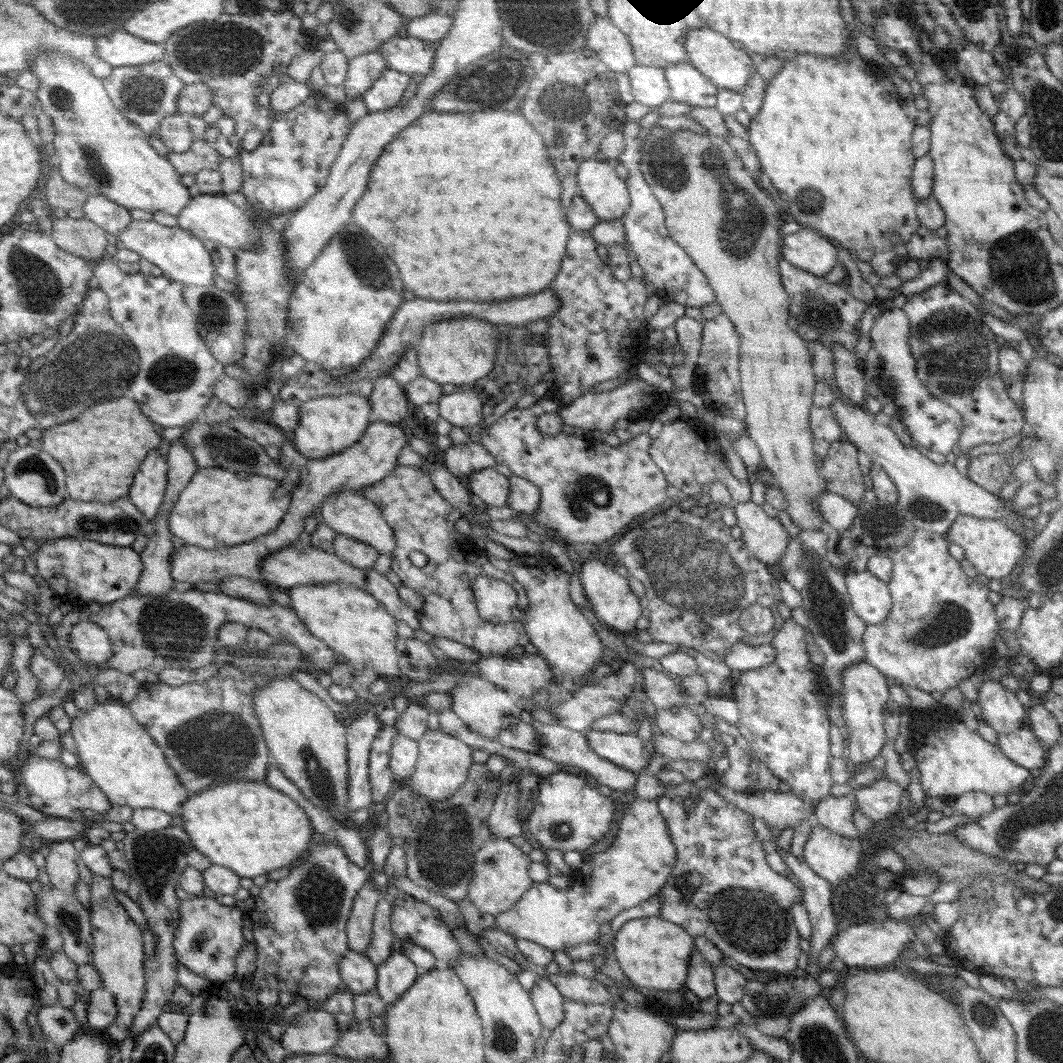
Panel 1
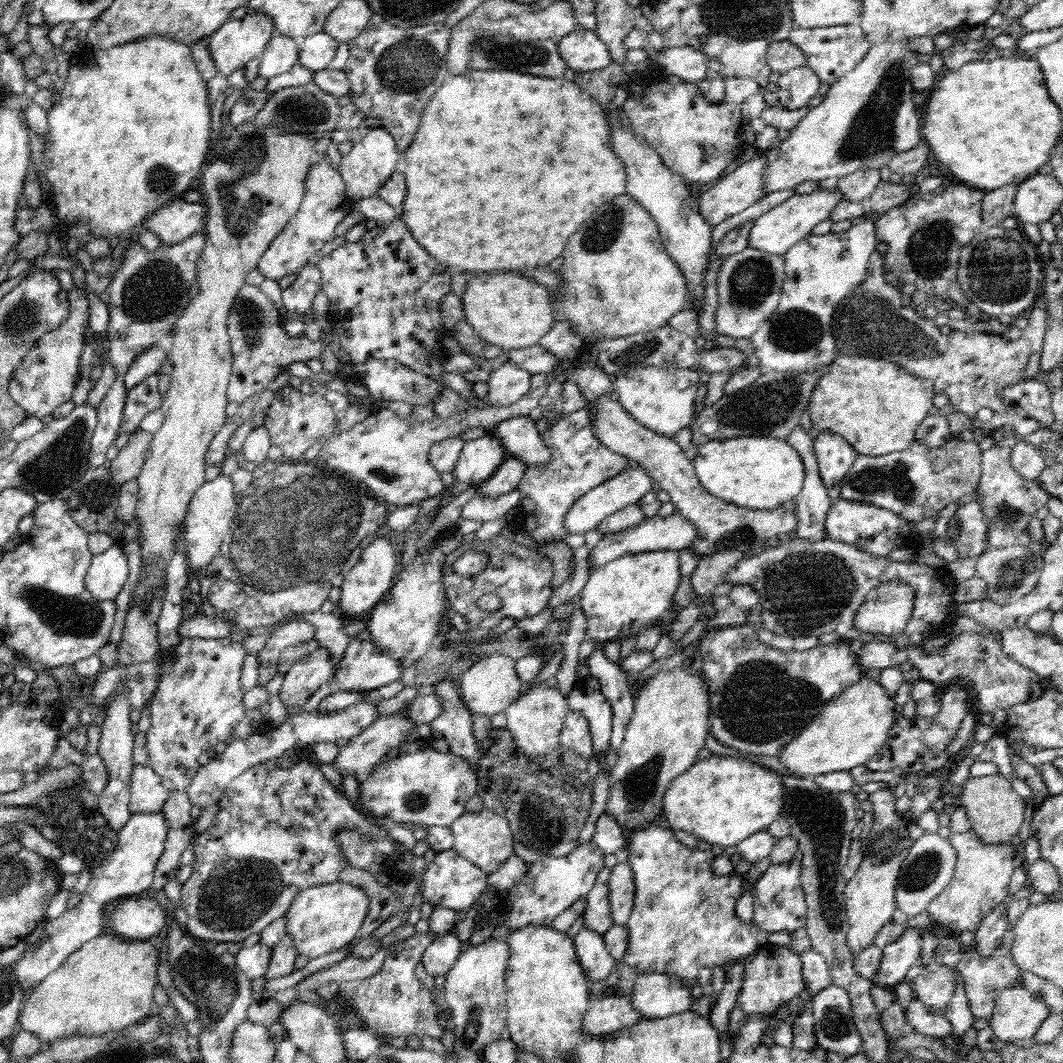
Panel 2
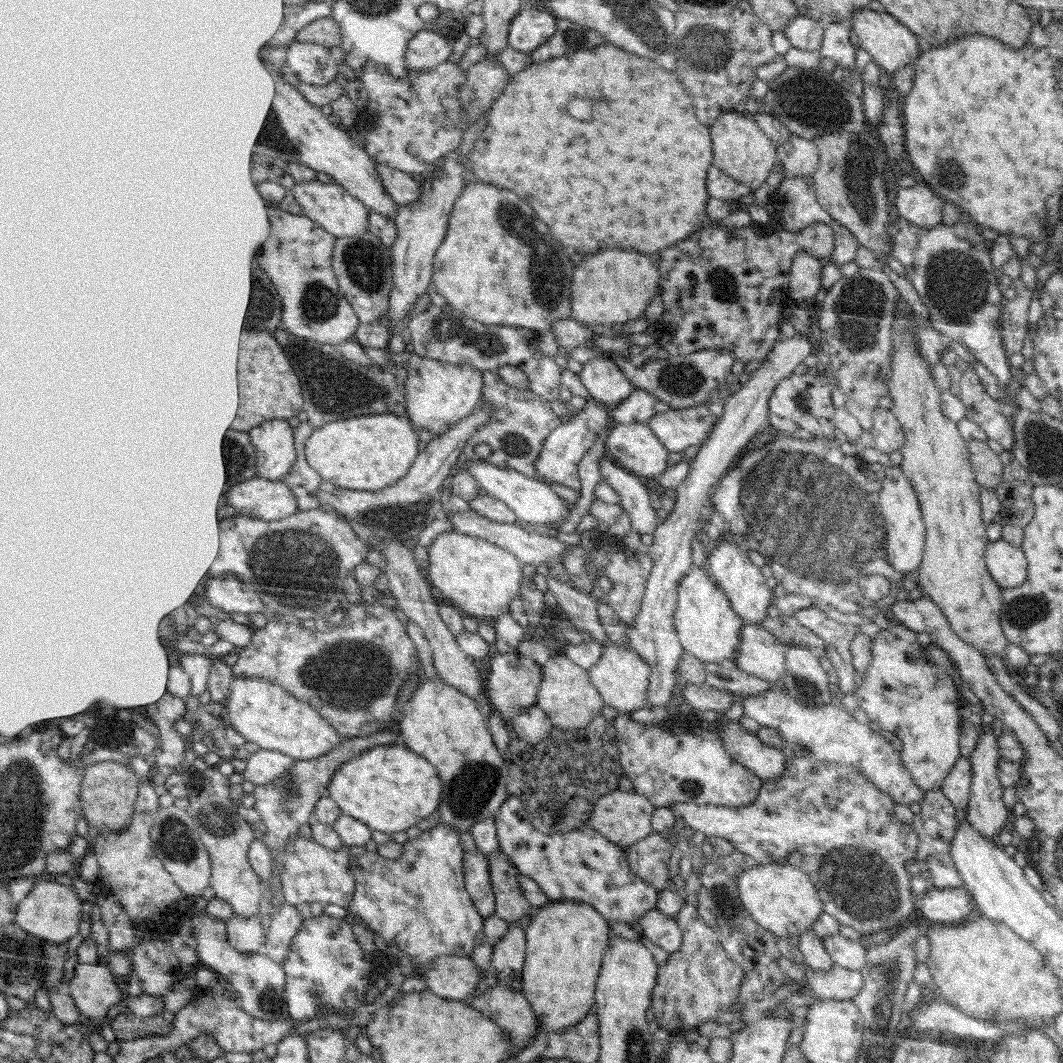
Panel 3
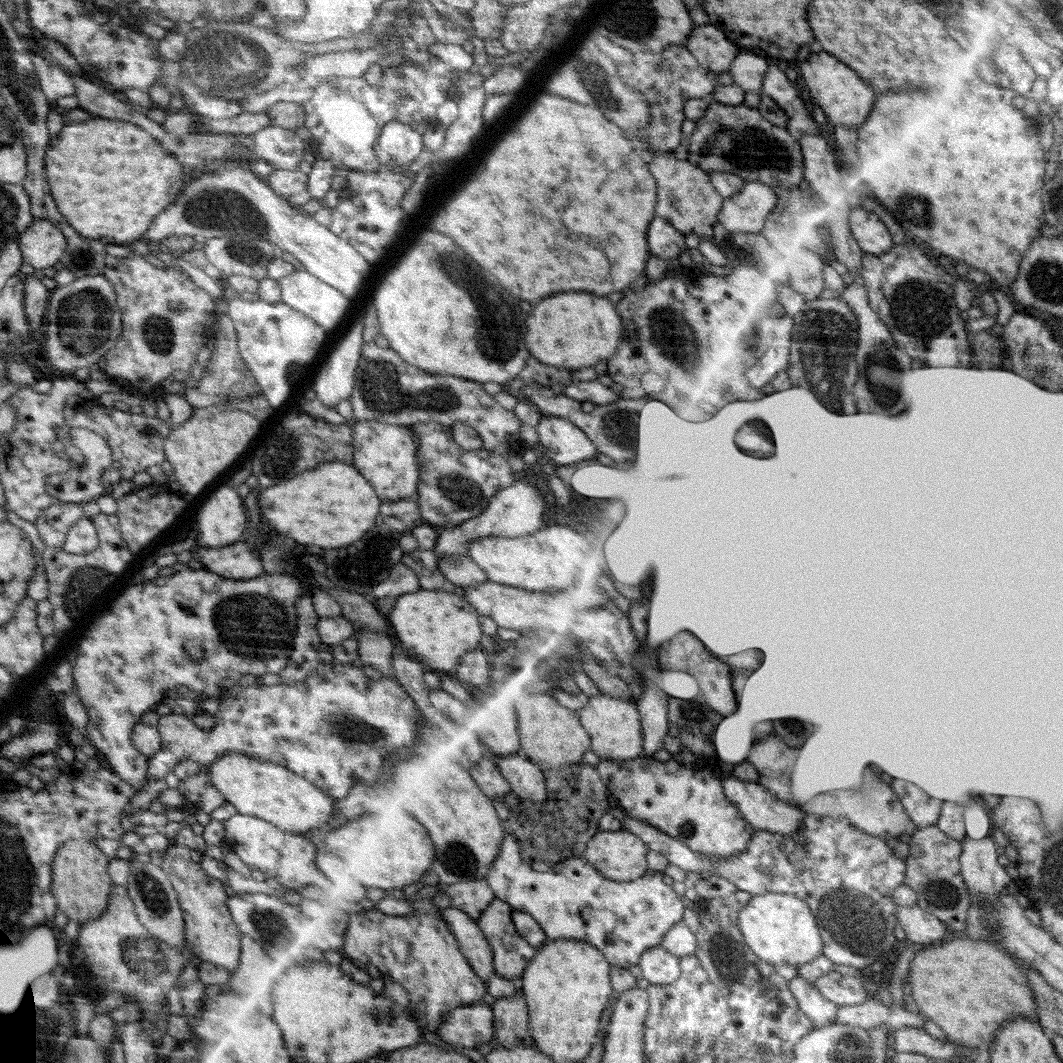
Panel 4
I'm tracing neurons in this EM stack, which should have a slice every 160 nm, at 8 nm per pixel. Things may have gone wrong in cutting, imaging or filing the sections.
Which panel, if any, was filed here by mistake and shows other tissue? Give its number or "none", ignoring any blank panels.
none

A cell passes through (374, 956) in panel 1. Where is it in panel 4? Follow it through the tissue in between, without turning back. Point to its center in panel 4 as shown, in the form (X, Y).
(512, 953)

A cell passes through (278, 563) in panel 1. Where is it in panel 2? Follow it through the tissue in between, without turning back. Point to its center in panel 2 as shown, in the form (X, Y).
(657, 534)

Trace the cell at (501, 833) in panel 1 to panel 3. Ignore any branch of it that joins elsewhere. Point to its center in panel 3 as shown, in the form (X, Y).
(653, 635)

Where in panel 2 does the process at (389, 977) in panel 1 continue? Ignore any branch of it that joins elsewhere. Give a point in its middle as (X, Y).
(595, 962)

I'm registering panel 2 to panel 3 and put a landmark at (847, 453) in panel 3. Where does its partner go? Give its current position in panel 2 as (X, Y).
(260, 467)

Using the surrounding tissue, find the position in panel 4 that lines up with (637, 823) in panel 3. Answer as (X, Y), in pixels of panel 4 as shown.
(629, 865)

